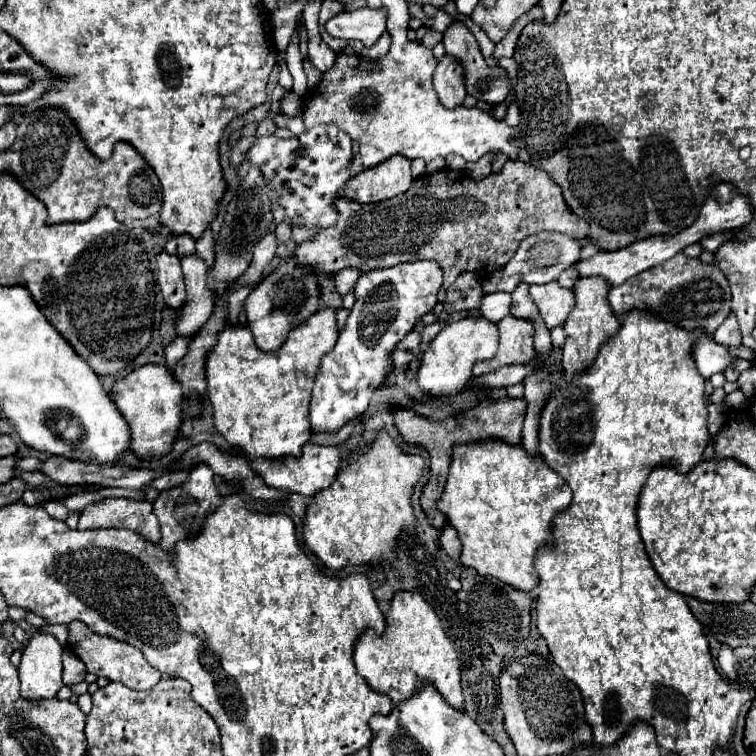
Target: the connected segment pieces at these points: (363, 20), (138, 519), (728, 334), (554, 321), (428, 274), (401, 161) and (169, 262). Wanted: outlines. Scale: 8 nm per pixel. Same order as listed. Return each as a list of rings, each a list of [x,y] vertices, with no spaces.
[[[359,8],[355,12],[341,12],[325,24],[325,32],[333,38],[361,40],[365,48],[373,46],[387,28],[387,8]]]
[[[105,498],[97,504],[89,504],[79,514],[79,530],[95,528],[133,528],[149,542],[159,542],[159,522],[153,516],[153,508],[145,500]]]
[[[733,314],[727,316],[727,320],[715,330],[713,340],[723,344],[723,346],[739,346],[741,344],[741,334],[739,334],[739,326]]]
[[[547,282],[547,284],[535,284],[529,286],[531,298],[539,308],[541,318],[549,328],[555,328],[567,320],[567,314],[571,312],[575,298],[569,288],[559,286],[559,282]]]
[[[419,260],[409,264],[399,264],[393,268],[379,268],[361,272],[359,280],[355,282],[355,306],[347,318],[345,328],[339,332],[339,340],[335,348],[321,360],[319,372],[315,376],[313,396],[311,396],[311,428],[313,432],[335,432],[345,422],[355,420],[361,416],[371,400],[373,388],[381,386],[385,380],[385,374],[393,368],[389,360],[389,352],[395,348],[395,344],[415,326],[415,322],[433,310],[437,304],[437,292],[443,284],[443,270],[433,260]]]
[[[395,154],[395,158],[389,158],[371,170],[361,170],[351,178],[345,186],[345,196],[355,202],[381,202],[407,192],[411,182],[411,160]]]
[[[155,248],[155,258],[157,258],[157,268],[159,268],[159,272],[156,274],[156,283],[159,284],[159,290],[165,298],[165,304],[173,306],[173,308],[183,306],[183,302],[185,302],[185,284],[183,284],[183,272],[181,272],[179,256],[167,254],[163,248]]]

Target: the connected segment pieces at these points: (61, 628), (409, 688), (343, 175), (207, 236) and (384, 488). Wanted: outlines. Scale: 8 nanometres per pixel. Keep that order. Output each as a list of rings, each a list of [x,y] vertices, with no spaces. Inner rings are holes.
[[[49,624],[49,626],[45,626],[45,628],[43,628],[43,632],[53,634],[53,636],[55,636],[63,646],[65,646],[65,642],[67,642],[67,632],[69,632],[65,624],[55,624],[55,626],[53,626],[53,624]]]
[[[395,592],[385,622],[387,626],[383,634],[377,634],[369,628],[357,638],[353,646],[353,660],[357,672],[367,680],[367,684],[377,692],[387,694],[393,704],[397,704],[413,696],[423,680],[431,680],[451,706],[463,710],[465,704],[461,696],[459,654],[453,642],[445,636],[445,630],[435,610],[421,598],[421,594]]]
[[[319,124],[293,138],[255,138],[245,152],[245,160],[259,168],[263,178],[273,184],[277,202],[285,208],[285,220],[291,226],[301,226],[307,230],[335,226],[335,202],[339,200],[339,190],[349,180],[353,160],[351,138],[343,134],[339,126]]]
[[[211,228],[203,232],[203,238],[197,238],[197,254],[207,262],[207,266],[213,264],[213,234]]]
[[[379,430],[371,444],[349,454],[329,488],[311,496],[303,518],[305,544],[331,570],[395,558],[389,554],[395,550],[397,534],[415,522],[411,492],[423,466],[419,454],[405,454],[385,430]]]

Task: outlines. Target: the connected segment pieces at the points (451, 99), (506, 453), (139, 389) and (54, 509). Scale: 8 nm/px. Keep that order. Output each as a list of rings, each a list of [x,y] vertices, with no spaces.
[[[445,54],[433,74],[433,86],[445,108],[461,106],[467,96],[463,66],[455,58]]]
[[[487,438],[453,446],[451,468],[447,484],[437,500],[437,510],[441,510],[447,516],[447,524],[457,530],[463,544],[463,566],[477,570],[481,576],[495,576],[517,590],[531,592],[537,586],[537,574],[533,570],[535,552],[551,540],[551,520],[559,510],[565,510],[569,502],[571,488],[565,486],[565,480],[547,466],[541,454],[529,454],[521,444],[509,446],[503,440]]]
[[[145,364],[141,368],[135,368],[133,372],[129,372],[115,383],[111,398],[129,424],[129,432],[131,432],[129,450],[135,456],[139,456],[141,460],[151,460],[169,452],[181,424],[183,394],[179,382],[173,378],[167,366]]]
[[[45,500],[45,502],[43,502],[43,508],[47,510],[49,516],[53,516],[53,518],[57,518],[57,520],[65,520],[67,514],[69,514],[67,506],[65,506],[63,502],[59,502],[59,500]]]

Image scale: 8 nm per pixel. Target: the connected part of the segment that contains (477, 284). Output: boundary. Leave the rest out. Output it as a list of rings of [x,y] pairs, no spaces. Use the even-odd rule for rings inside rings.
[[[461,274],[455,280],[455,286],[447,290],[447,298],[443,302],[445,310],[459,312],[459,310],[477,310],[481,302],[481,280],[477,274]]]

